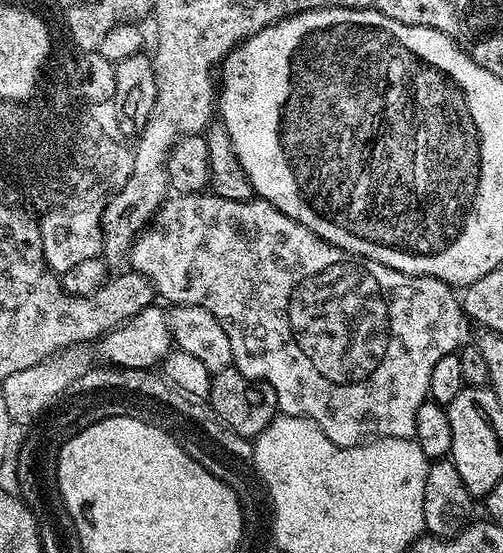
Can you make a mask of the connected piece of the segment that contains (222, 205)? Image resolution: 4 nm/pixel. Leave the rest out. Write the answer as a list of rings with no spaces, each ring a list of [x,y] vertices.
[[[213,193],[173,194],[165,199],[164,206],[155,216],[154,224],[149,231],[141,230],[135,236],[130,252],[130,267],[140,275],[145,275],[152,284],[155,294],[169,299],[169,304],[185,303],[198,305],[214,317],[218,317],[226,329],[226,337],[230,337],[232,362],[249,381],[268,383],[276,394],[276,406],[279,414],[293,415],[314,421],[318,429],[334,445],[339,447],[355,447],[373,437],[394,437],[395,439],[411,439],[415,436],[414,417],[418,415],[418,405],[428,398],[430,389],[430,373],[434,373],[434,365],[442,361],[442,357],[453,354],[461,346],[460,330],[466,324],[462,314],[462,303],[454,290],[453,284],[443,283],[429,275],[404,275],[400,271],[390,269],[373,259],[362,255],[354,255],[343,251],[340,247],[328,243],[318,237],[306,225],[286,217],[274,205],[265,203],[259,197],[247,200],[227,200]]]

